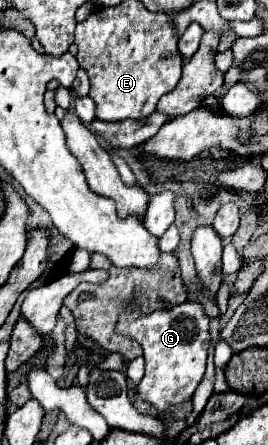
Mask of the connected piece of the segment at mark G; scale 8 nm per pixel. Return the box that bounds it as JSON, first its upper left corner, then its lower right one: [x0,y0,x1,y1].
[116,301,209,413]

